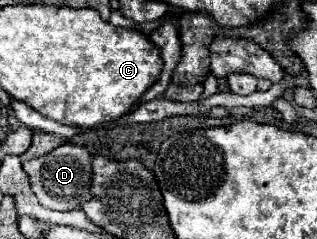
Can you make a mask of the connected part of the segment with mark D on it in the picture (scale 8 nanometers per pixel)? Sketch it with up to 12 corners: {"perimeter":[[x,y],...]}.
{"perimeter":[[60,148],[22,164],[44,208],[80,210],[92,198],[92,154]]}

